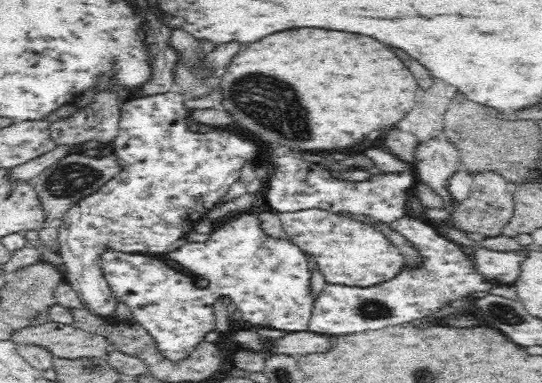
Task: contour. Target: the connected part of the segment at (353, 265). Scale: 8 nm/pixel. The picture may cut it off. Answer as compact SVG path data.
M315 208L280 212L280 216L286 236L315 258L319 272L331 286L375 287L391 282L405 270L406 261L396 245L361 221Z

